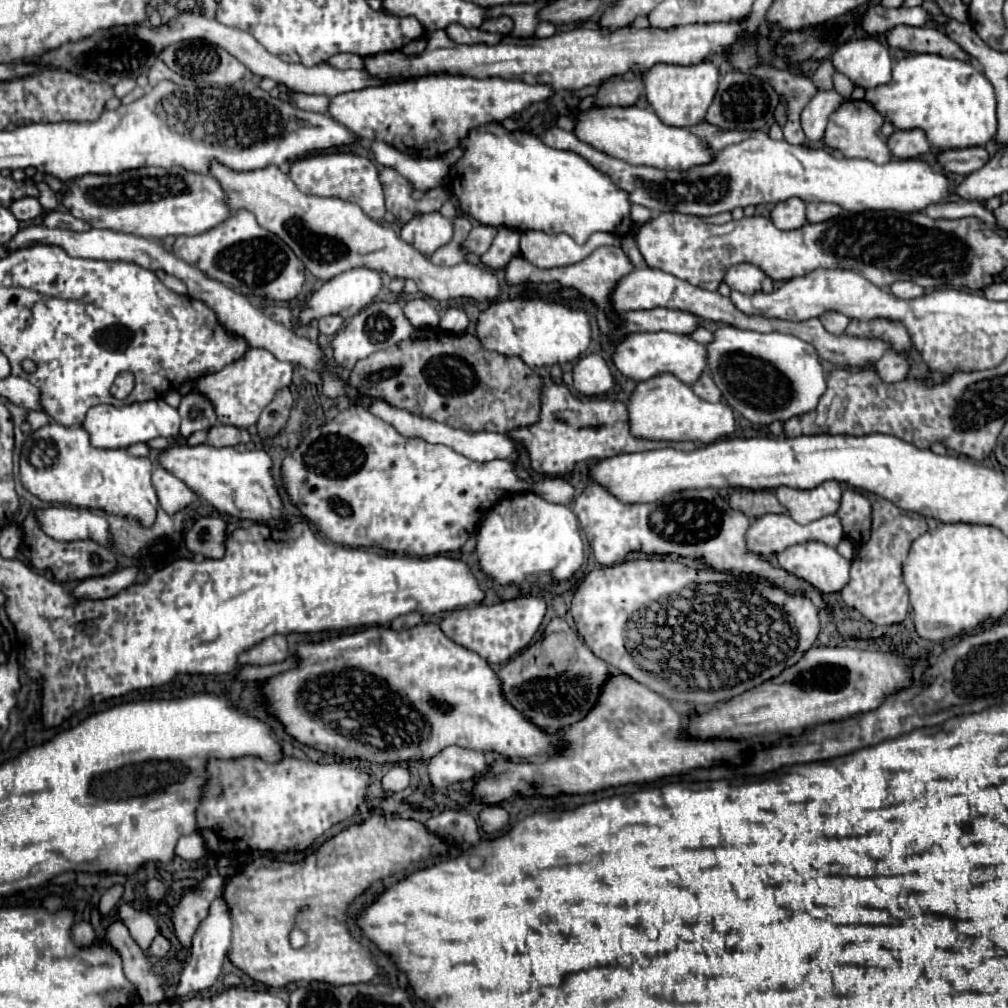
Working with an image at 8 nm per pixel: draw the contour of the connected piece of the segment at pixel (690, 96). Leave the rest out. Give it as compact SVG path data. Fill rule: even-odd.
M654 65L642 75L646 101L664 125L692 127L698 125L712 105L718 87L718 65Z

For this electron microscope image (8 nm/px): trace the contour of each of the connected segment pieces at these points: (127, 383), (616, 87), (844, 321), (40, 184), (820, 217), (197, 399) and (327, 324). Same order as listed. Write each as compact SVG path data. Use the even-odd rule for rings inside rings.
M122 371L122 373L116 375L114 385L112 385L110 391L112 391L112 395L114 395L116 399L126 399L132 389L134 389L134 375L128 373L128 371Z
M628 73L626 77L612 77L610 81L602 83L596 91L596 105L606 107L606 105L634 105L638 95L642 91L642 81L640 77L634 77Z
M826 311L826 313L822 313L818 319L820 319L822 325L826 327L826 331L830 331L830 333L834 333L834 335L842 335L844 329L846 329L846 325L850 323L850 317L842 315L842 313L838 313L838 311Z
M36 173L34 177L32 177L32 181L36 183L36 187L40 189L40 203L42 203L42 207L46 209L46 211L52 211L52 209L56 209L56 205L58 205L58 197L56 197L56 193L44 183L44 175L40 175L40 173Z
M808 203L806 205L806 221L808 223L822 223L836 217L842 209L834 203Z
M192 389L188 395L182 397L182 401L178 405L178 413L182 419L180 435L184 439L190 437L194 431L208 431L218 421L210 399L204 393L200 393L198 389Z
M328 315L318 319L318 329L324 335L336 335L342 329L342 325L344 325L344 319L340 315Z

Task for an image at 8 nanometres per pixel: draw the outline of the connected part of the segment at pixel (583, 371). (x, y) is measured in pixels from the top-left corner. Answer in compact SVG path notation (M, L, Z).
M598 353L586 355L576 363L574 387L582 395L588 395L588 397L604 395L608 389L612 389L612 385L614 385L614 379L612 379L610 367Z

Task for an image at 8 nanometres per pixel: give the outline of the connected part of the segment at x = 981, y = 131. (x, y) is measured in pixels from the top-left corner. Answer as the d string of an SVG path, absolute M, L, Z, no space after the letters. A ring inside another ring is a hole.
M908 55L892 67L892 81L866 91L870 101L896 129L924 129L928 141L938 149L986 145L996 135L996 95L992 83L968 61L942 55Z

